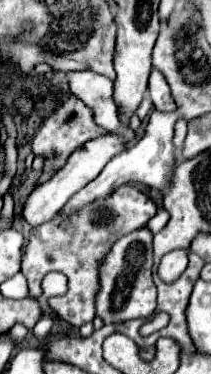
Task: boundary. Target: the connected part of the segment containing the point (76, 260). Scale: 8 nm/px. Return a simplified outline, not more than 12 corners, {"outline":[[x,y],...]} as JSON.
{"outline":[[132,185],[32,229],[22,273],[30,295],[60,271],[50,307],[70,325],[94,319],[98,265],[156,203]]}

